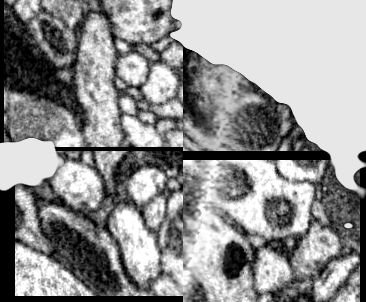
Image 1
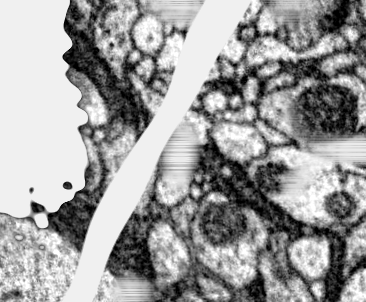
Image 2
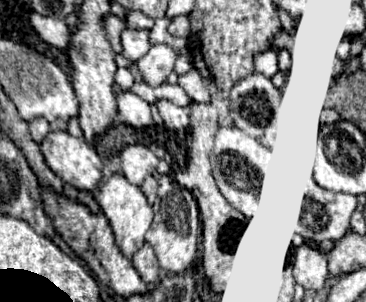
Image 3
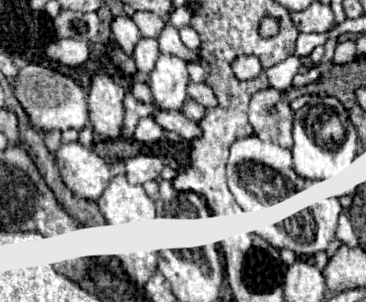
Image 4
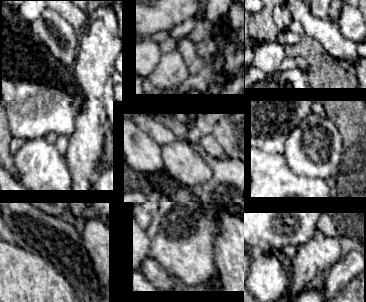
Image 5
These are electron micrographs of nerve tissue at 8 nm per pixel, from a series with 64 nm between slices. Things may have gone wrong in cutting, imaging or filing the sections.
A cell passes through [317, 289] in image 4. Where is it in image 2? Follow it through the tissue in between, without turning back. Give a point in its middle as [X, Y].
[311, 257]

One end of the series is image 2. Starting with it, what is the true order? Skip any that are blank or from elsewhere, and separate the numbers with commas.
2, 5, 1, 3, 4

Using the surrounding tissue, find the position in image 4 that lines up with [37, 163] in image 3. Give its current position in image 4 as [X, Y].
[50, 175]

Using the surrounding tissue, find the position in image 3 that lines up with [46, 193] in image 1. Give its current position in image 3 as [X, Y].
[37, 164]

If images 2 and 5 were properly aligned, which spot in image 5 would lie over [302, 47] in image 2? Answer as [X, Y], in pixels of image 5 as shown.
[258, 36]

